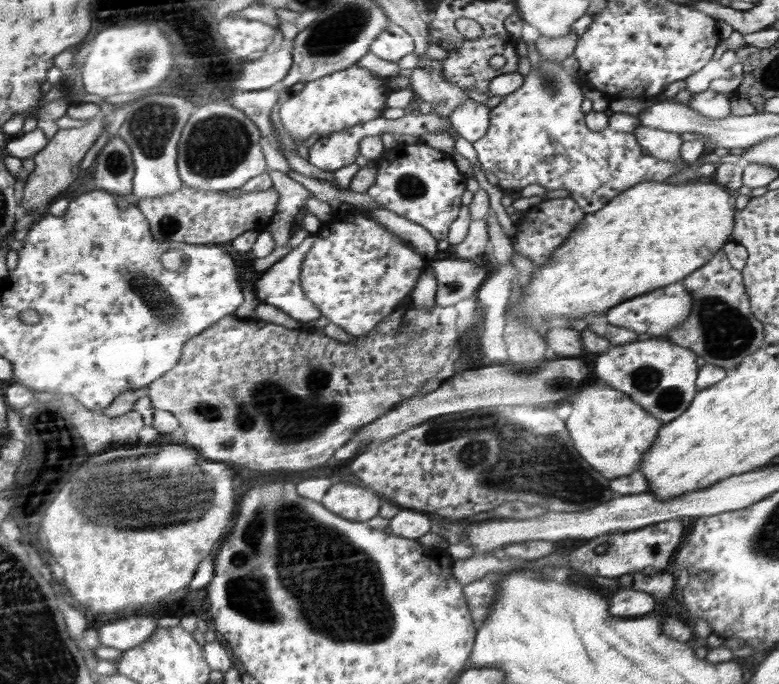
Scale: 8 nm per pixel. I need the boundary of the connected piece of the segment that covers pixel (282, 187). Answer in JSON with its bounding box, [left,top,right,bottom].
[253,169,313,272]

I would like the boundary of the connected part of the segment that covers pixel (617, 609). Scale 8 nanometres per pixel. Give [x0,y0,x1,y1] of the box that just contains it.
[610,589,657,617]

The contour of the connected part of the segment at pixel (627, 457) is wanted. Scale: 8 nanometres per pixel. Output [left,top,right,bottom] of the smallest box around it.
[568,383,664,480]

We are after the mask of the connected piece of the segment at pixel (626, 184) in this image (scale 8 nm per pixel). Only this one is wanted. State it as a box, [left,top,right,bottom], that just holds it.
[473,55,681,214]

